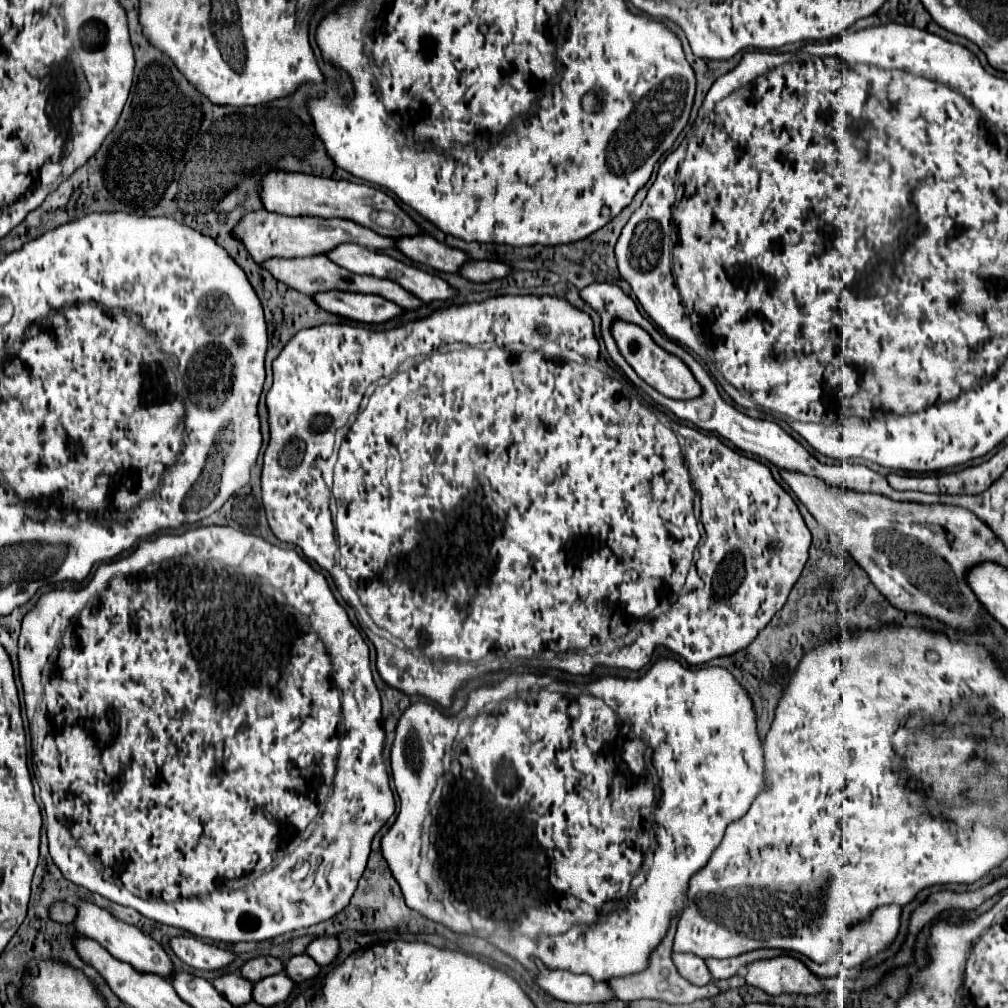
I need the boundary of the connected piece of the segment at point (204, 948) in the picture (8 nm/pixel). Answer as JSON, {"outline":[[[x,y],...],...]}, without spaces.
{"outline":[[[176,936],[170,940],[170,948],[174,954],[192,968],[198,970],[218,970],[228,966],[234,960],[234,954],[228,950],[220,950],[218,946],[204,944],[192,936]]]}

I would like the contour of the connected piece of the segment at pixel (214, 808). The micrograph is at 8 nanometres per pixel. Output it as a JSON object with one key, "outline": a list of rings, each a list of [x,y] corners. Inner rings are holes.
{"outline":[[[200,526],[186,530],[184,534],[162,534],[156,540],[140,542],[130,556],[112,564],[102,564],[86,586],[74,590],[50,590],[40,596],[38,604],[22,620],[18,668],[28,716],[34,714],[28,718],[32,768],[46,786],[41,800],[46,810],[44,826],[48,832],[50,856],[64,878],[116,904],[134,908],[160,924],[182,928],[198,938],[230,944],[270,940],[298,928],[310,928],[348,906],[358,880],[364,874],[372,838],[396,810],[382,754],[386,744],[386,734],[382,730],[382,704],[372,680],[368,644],[350,622],[346,610],[336,602],[326,578],[294,550],[272,546],[260,536],[252,536],[230,526]],[[94,686],[98,700],[96,710],[92,710],[90,690]],[[304,828],[308,828],[308,840],[300,842],[300,864],[310,863],[308,874],[304,878],[294,878],[292,872],[296,866],[276,866],[266,872],[278,856],[278,850],[286,848],[288,842],[292,842]]]}

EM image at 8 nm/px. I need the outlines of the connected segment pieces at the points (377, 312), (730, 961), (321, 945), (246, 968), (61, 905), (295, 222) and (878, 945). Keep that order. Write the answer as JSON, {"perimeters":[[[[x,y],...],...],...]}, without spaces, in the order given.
{"perimeters":[[[[330,290],[328,294],[314,294],[312,298],[322,310],[328,310],[332,314],[356,322],[380,324],[402,314],[400,306],[376,294],[348,294],[342,290],[340,292]]],[[[760,948],[760,950],[752,950],[752,952],[746,952],[746,954],[740,954],[736,958],[708,958],[704,960],[712,978],[730,978],[734,976],[740,968],[744,968],[746,964],[750,962],[756,962],[756,960],[762,960],[762,958],[772,958],[776,954],[782,954],[780,950],[768,950],[768,948]]],[[[336,936],[314,938],[314,940],[306,946],[306,954],[312,956],[316,964],[328,966],[328,964],[336,958],[336,954],[338,954],[338,940],[336,940]]],[[[258,956],[258,958],[252,958],[252,960],[244,962],[242,968],[240,968],[240,974],[250,982],[258,982],[260,978],[278,974],[282,970],[284,970],[284,964],[278,958],[274,958],[274,956]]],[[[54,902],[52,904],[52,918],[54,918],[54,922],[70,924],[74,916],[76,916],[76,908],[72,904],[68,904],[68,902]]],[[[252,210],[244,214],[244,218],[236,224],[234,238],[244,242],[244,248],[252,256],[252,260],[262,262],[268,258],[296,258],[296,256],[314,256],[326,254],[334,246],[342,242],[354,242],[366,246],[368,250],[390,248],[394,246],[392,238],[384,238],[352,220],[346,218],[312,218],[312,216],[282,216],[266,210]]],[[[896,904],[880,906],[880,908],[876,908],[868,918],[864,918],[864,922],[858,922],[856,926],[850,926],[850,928],[846,930],[842,942],[840,942],[838,952],[836,952],[828,962],[816,964],[816,962],[812,962],[812,960],[808,960],[808,958],[804,958],[804,956],[800,956],[800,960],[802,960],[816,976],[838,976],[840,970],[842,970],[842,966],[844,966],[844,970],[856,968],[856,966],[860,966],[866,958],[870,958],[870,956],[878,954],[880,950],[884,950],[884,948],[896,938],[898,926],[900,926],[900,910],[902,910],[902,908],[896,906]]]]}

